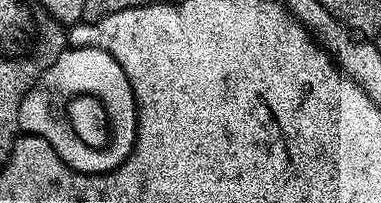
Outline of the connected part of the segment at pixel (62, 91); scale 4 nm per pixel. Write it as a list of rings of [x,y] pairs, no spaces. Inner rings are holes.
[[[68,47],[22,99],[18,123],[25,134],[50,142],[71,169],[80,173],[110,173],[132,155],[136,142],[138,115],[134,91],[114,55],[105,49]],[[79,97],[100,101],[100,118],[96,125],[80,125],[77,129],[72,126],[68,112]]]

